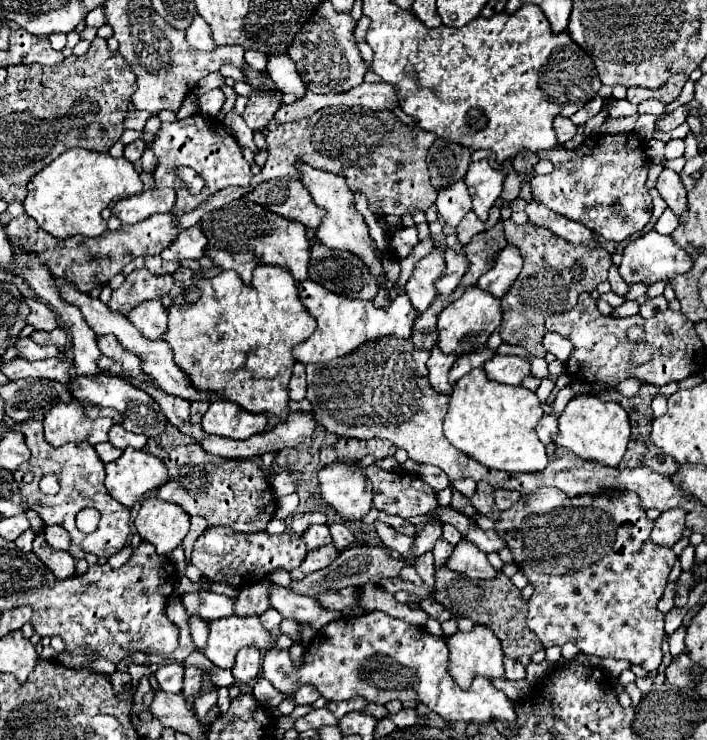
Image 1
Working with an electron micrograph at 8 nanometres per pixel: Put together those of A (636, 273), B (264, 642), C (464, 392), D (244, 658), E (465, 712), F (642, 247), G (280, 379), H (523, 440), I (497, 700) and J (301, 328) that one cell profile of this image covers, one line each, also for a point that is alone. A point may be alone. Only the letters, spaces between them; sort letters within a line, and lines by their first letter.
A F
B
C H
D
E I
G J

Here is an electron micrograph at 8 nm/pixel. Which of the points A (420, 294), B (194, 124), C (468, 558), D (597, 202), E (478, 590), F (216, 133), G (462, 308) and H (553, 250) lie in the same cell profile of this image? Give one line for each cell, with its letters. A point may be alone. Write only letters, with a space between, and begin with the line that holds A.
A
B F
C
D
E
G
H

